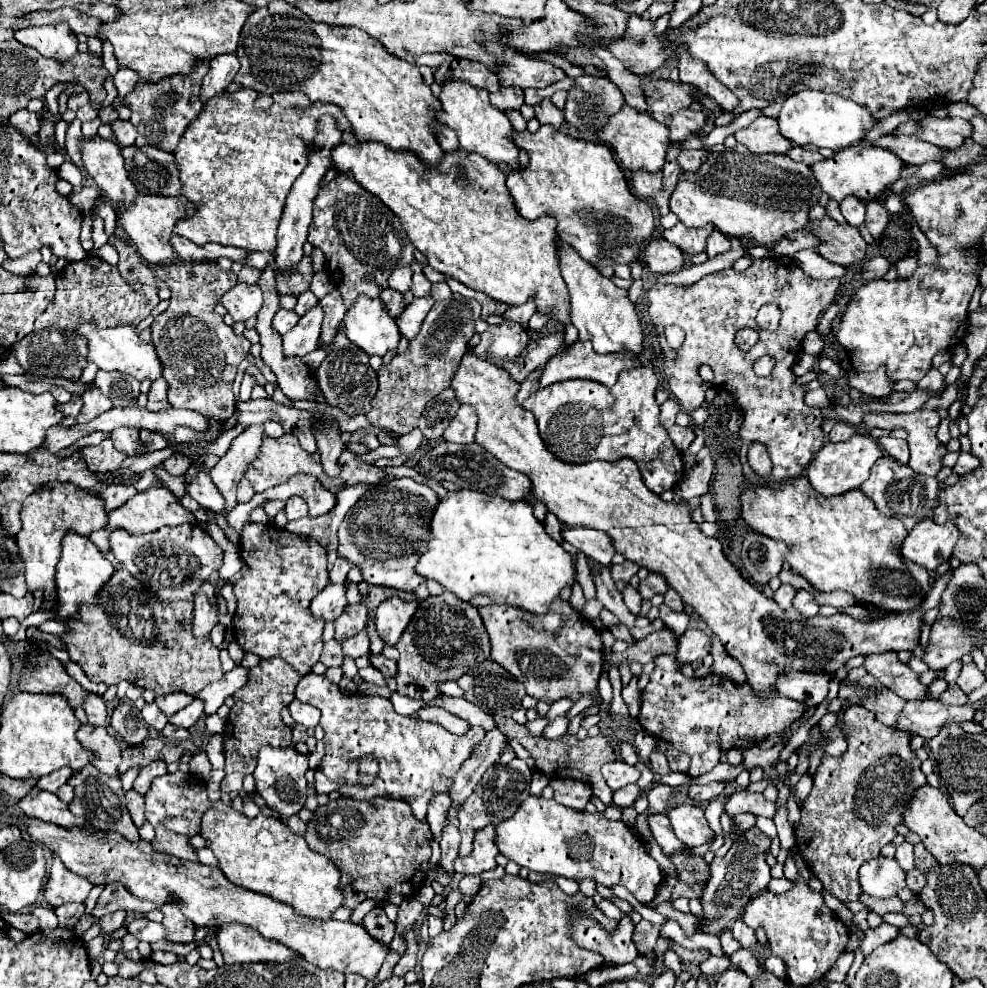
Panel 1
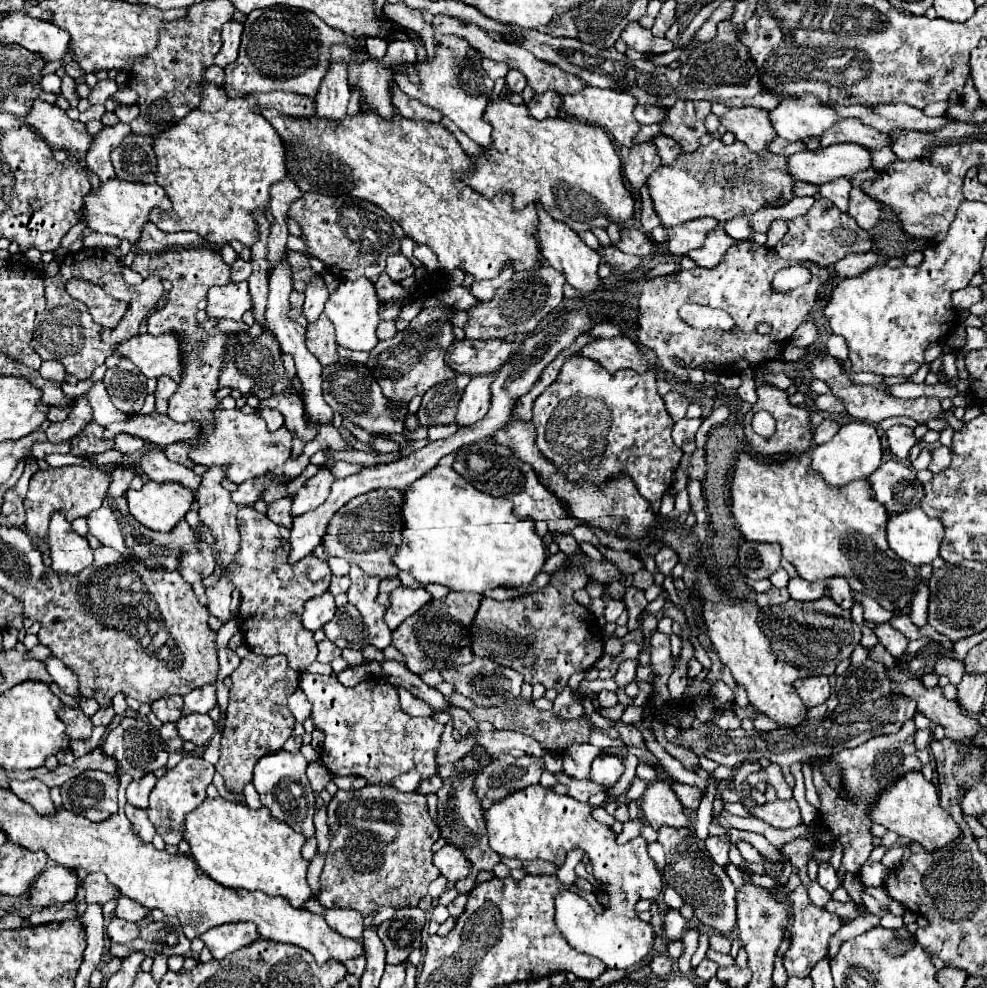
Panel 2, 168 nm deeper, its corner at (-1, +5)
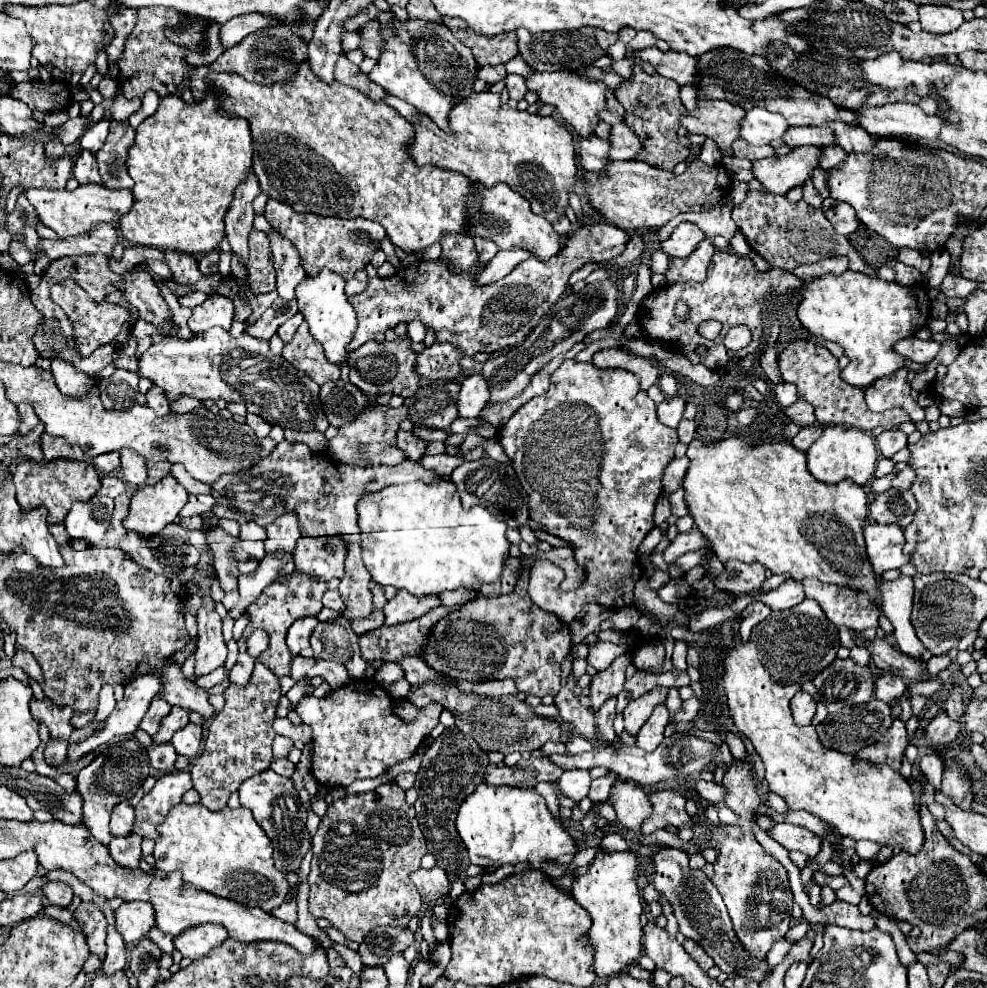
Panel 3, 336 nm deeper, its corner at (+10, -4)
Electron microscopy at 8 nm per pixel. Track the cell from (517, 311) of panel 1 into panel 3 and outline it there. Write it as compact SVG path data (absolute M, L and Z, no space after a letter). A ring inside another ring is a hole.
M609 223L577 227L567 235L559 257L551 257L547 263L531 257L519 263L513 273L489 285L477 285L479 273L485 269L481 261L461 273L451 271L445 259L431 259L411 263L391 277L369 277L367 289L355 297L349 297L357 313L357 329L351 345L347 345L347 351L375 339L377 333L395 329L399 323L411 323L413 319L419 319L427 329L433 329L437 341L457 345L469 357L479 351L499 353L509 349L523 343L523 337L527 337L551 305L555 305L567 289L569 275L575 269L581 269L585 263L599 263L621 255L625 249L625 239L629 239L629 233Z

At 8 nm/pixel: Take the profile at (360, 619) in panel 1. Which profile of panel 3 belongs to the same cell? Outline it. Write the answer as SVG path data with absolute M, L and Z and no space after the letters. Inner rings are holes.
M343 615L319 623L311 633L311 649L315 657L343 663L353 679L361 679L367 669L367 661L363 661L357 641L359 635L351 631L349 619Z

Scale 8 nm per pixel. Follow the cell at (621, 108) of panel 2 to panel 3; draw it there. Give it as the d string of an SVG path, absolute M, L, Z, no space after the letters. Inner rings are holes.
M553 71L553 73L531 73L527 77L527 89L537 93L541 103L549 103L553 107L557 107L557 111L563 115L563 119L575 127L575 131L581 137L591 137L593 135L593 127L597 125L599 117L597 111L605 109L605 85L601 81L591 81L583 75L579 75L579 71Z

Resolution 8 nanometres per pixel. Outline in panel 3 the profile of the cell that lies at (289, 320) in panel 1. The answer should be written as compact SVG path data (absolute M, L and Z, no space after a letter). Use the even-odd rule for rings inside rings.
M301 313L293 315L293 317L285 321L285 323L277 329L277 335L279 335L285 343L289 343L289 341L291 341L291 337L295 335L298 327L303 323L303 321L304 317Z

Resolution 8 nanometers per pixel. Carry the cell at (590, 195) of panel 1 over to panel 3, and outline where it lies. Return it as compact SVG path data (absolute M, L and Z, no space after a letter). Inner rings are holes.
M491 91L471 93L467 99L459 101L451 109L449 125L451 135L443 133L427 115L419 113L419 121L413 123L415 137L409 145L409 153L417 165L437 165L441 169L451 169L463 173L471 181L479 181L483 185L495 185L495 183L507 183L511 189L521 193L535 213L541 213L551 223L559 217L563 207L567 207L567 191L573 191L573 185L577 181L577 167L575 167L575 145L573 135L559 125L553 117L541 117L533 115L529 111L511 109L507 103L501 103L501 95Z

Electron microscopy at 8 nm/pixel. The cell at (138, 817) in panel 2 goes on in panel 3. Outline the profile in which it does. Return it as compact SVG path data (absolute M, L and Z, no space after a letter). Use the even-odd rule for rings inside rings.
M131 833L129 837L113 837L111 845L109 845L111 857L115 859L115 863L123 865L123 867L139 867L139 859L141 859L141 837Z

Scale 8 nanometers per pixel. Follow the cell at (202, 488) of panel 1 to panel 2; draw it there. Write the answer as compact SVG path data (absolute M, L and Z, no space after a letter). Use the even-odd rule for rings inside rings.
M150 450L150 452L142 454L140 466L142 466L144 474L156 482L176 482L176 484L190 488L192 492L198 492L198 484L202 484L200 474L168 460L162 450Z

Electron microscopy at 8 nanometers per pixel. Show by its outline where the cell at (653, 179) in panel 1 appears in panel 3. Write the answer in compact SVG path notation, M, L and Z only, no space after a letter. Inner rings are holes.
M581 137L579 139L579 161L585 171L603 171L603 167L609 163L607 159L609 141L599 137Z

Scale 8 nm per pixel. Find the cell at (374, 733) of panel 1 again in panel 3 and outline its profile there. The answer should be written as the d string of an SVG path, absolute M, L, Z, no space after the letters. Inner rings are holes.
M349 681L327 697L305 697L295 709L301 721L313 727L311 773L321 785L329 787L347 787L357 779L377 777L391 765L409 759L437 726L442 711L441 703L429 703L411 723L405 723L393 711L389 693L375 681Z

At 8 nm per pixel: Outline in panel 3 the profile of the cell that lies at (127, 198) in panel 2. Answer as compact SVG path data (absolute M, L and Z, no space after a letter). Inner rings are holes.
M81 185L75 191L67 189L25 189L25 197L37 211L41 223L51 227L59 237L73 237L89 231L97 221L117 223L133 205L133 193L129 189L107 189L103 185Z

